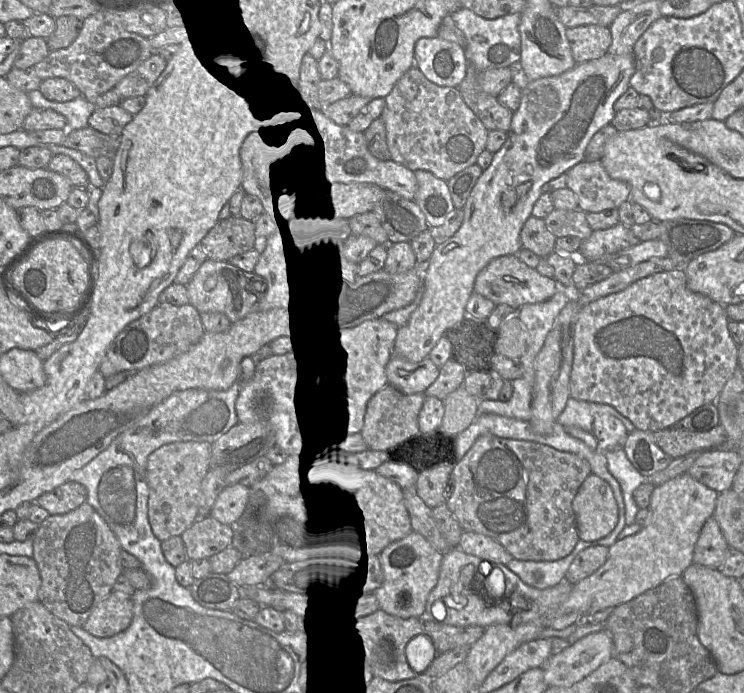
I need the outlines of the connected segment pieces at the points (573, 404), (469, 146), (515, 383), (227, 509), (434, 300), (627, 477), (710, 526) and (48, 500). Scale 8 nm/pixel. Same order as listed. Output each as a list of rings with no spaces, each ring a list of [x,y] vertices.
[[[570,397],[559,415],[557,423],[562,426],[573,426],[586,432],[593,430],[594,417],[599,413],[608,413],[619,419],[626,427],[628,433],[636,430],[633,423],[608,404],[576,400]]]
[[[415,65],[397,80],[384,100],[385,106],[380,117],[385,124],[390,159],[413,172],[426,170],[437,178],[448,181],[455,174],[475,164],[480,153],[486,149],[489,130],[466,105],[457,87],[434,84]]]
[[[522,378],[511,381],[511,384],[513,393],[510,400],[502,402],[480,399],[478,414],[495,414],[529,422],[532,411],[533,387]]]
[[[225,486],[217,496],[209,515],[225,525],[234,524],[244,513],[249,499],[249,487]]]
[[[607,53],[597,59],[576,63],[572,69],[560,75],[527,83],[521,91],[520,105],[513,112],[505,143],[493,154],[490,166],[483,171],[466,201],[460,228],[451,238],[439,242],[428,260],[421,302],[407,324],[398,328],[393,347],[394,355],[410,362],[424,360],[440,338],[446,336],[448,330],[466,317],[466,305],[473,293],[479,272],[495,258],[518,255],[522,249],[521,229],[532,216],[533,207],[543,193],[542,186],[584,161],[591,138],[602,127],[611,124],[616,113],[614,103],[630,87],[630,78],[634,72],[635,60],[632,53]]]
[[[624,448],[609,450],[605,452],[607,467],[610,473],[619,482],[624,504],[625,523],[631,525],[636,523],[636,514],[640,509],[636,504],[634,491],[647,479],[629,461]]]
[[[714,516],[704,523],[693,551],[693,562],[718,569],[724,562],[728,544]]]
[[[69,480],[54,490],[42,494],[36,503],[44,508],[49,515],[62,515],[75,510],[86,500],[86,487]]]

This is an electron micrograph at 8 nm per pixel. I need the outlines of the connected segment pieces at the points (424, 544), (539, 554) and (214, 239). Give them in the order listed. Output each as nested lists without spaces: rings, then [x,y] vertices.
[[[417,532],[393,543],[380,557],[383,584],[375,593],[380,612],[398,618],[420,618],[425,611],[426,600],[437,584],[443,554]]]
[[[486,434],[477,438],[465,456],[454,464],[445,504],[463,531],[492,538],[514,559],[556,561],[568,556],[580,540],[572,504],[580,486],[591,473],[589,462],[577,454],[533,441]]]
[[[231,215],[226,219],[219,220],[202,239],[201,245],[208,259],[230,261],[234,256],[253,249],[259,240],[254,221]]]

